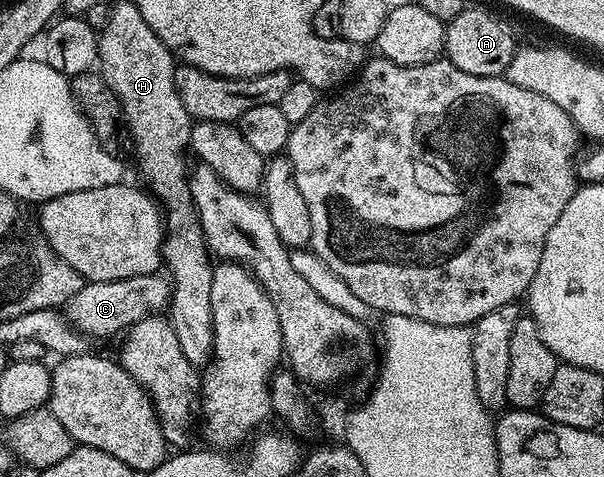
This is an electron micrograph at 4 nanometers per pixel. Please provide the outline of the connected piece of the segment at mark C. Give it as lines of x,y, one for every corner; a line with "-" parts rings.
162,273
128,277
124,281
83,282
80,293
76,293
76,297
64,305
64,314
76,330
91,340
106,339
109,335
121,336
149,315
165,312
170,305
171,290
171,280

